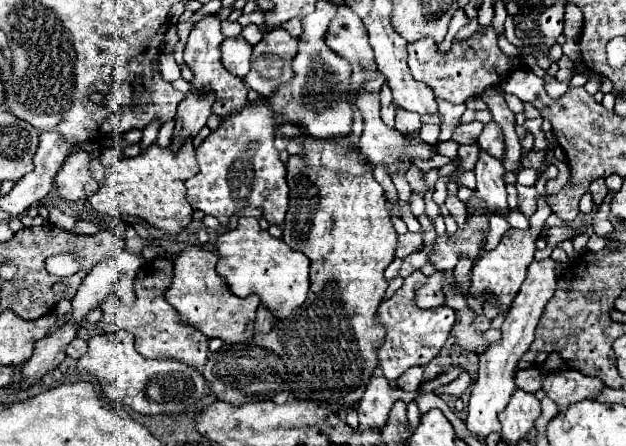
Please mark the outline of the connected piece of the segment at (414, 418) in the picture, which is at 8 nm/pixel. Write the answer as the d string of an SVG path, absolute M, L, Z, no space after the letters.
M416 400L410 402L407 405L407 418L408 418L408 427L414 430L420 422L421 413L419 411Z

